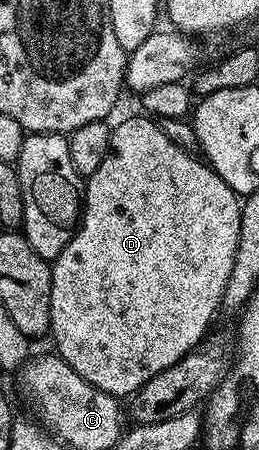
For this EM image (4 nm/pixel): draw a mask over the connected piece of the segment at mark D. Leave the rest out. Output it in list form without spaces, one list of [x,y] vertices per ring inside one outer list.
[[[151,117],[128,118],[125,122],[115,123],[110,136],[110,148],[106,152],[106,160],[86,179],[82,190],[82,213],[72,239],[62,248],[62,252],[51,263],[52,287],[50,288],[50,320],[52,328],[50,338],[56,341],[55,353],[60,355],[82,380],[94,384],[107,394],[117,396],[131,396],[141,390],[144,385],[158,372],[166,372],[170,364],[185,358],[191,350],[196,349],[209,333],[208,325],[212,317],[217,316],[221,309],[223,292],[226,282],[231,278],[231,269],[236,262],[236,253],[239,248],[239,224],[241,199],[228,187],[226,180],[212,171],[207,162],[201,160],[195,153],[178,147],[170,140],[166,131],[160,127],[159,121]]]

